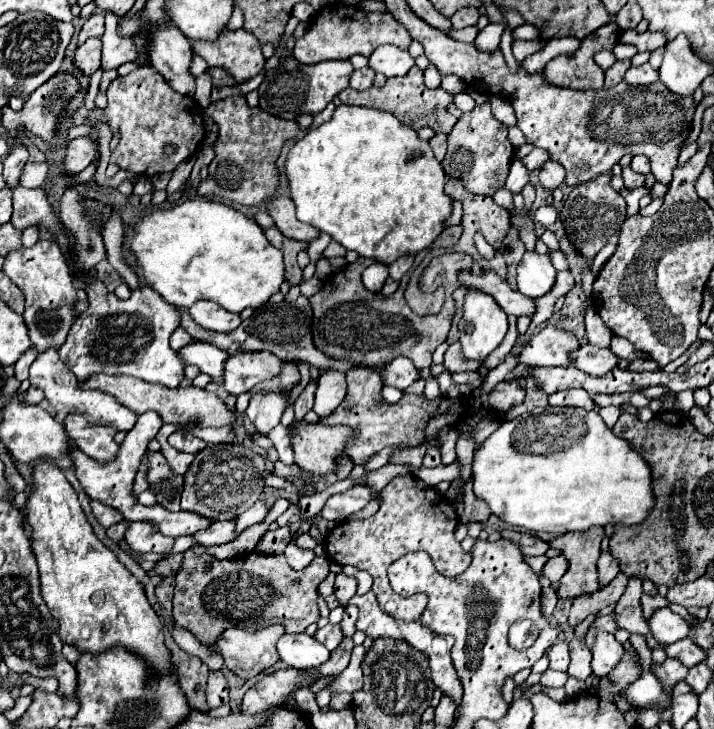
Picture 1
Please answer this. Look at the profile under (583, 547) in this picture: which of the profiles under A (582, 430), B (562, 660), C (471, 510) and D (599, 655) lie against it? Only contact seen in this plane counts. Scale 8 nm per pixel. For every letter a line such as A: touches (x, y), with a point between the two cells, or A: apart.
A: touches (579, 531)
B: apart
C: apart
D: apart

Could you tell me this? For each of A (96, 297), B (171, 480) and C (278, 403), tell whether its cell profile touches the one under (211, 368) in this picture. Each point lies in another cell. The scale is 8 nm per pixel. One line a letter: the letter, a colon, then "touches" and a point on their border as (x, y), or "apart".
A: touches (182, 358)
B: apart
C: apart

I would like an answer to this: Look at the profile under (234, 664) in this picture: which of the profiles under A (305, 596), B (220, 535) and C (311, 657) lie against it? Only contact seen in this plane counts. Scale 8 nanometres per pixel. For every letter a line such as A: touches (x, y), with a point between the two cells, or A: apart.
A: touches (248, 630)
B: apart
C: touches (275, 646)

